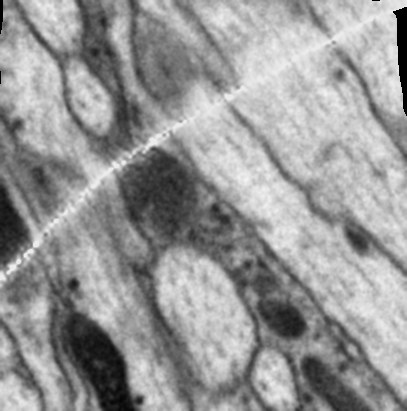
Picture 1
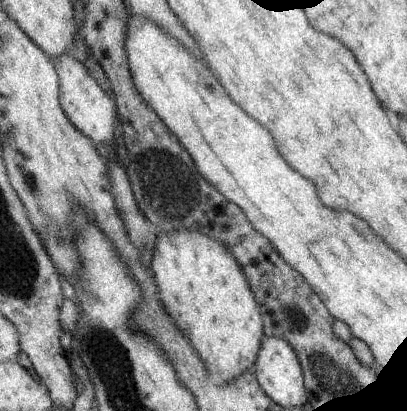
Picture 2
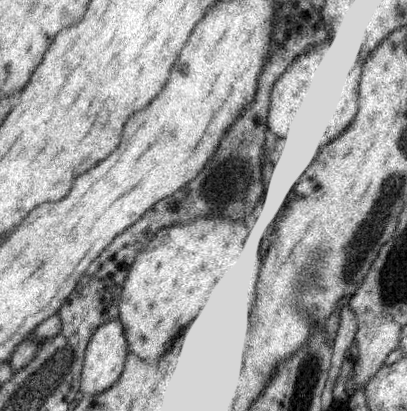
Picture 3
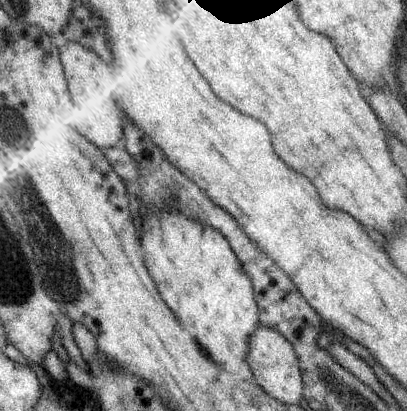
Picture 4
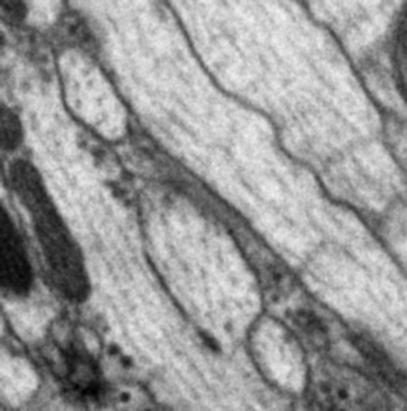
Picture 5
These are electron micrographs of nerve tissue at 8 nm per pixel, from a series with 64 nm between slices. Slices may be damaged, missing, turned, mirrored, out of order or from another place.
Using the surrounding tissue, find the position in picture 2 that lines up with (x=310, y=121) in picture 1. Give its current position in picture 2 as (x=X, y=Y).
(x=316, y=117)

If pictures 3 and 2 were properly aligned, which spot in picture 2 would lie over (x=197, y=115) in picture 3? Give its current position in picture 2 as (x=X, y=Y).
(x=195, y=120)

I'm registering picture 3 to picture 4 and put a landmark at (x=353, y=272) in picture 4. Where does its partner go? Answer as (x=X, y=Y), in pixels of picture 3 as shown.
(x=33, y=261)

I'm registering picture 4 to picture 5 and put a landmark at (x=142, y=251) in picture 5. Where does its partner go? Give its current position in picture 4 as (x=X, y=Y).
(x=137, y=256)

